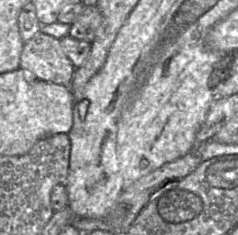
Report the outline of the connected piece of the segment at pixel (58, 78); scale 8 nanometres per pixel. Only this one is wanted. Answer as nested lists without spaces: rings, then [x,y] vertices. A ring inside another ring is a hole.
[[[42,32],[24,42],[20,68],[42,81],[69,86],[75,66],[64,53],[60,39]]]

